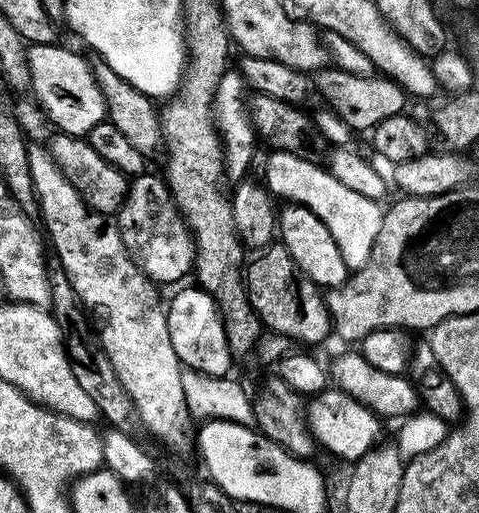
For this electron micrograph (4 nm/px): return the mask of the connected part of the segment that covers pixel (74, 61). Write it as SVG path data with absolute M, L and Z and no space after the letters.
M34 45L26 52L26 65L30 70L28 80L29 90L34 90L34 95L38 98L37 106L46 110L46 115L55 123L57 130L63 135L75 137L86 137L90 130L100 125L107 118L104 97L101 89L98 88L97 81L94 79L94 72L91 64L86 64L74 51L69 51L66 47L58 47L55 51L43 49L41 46Z

